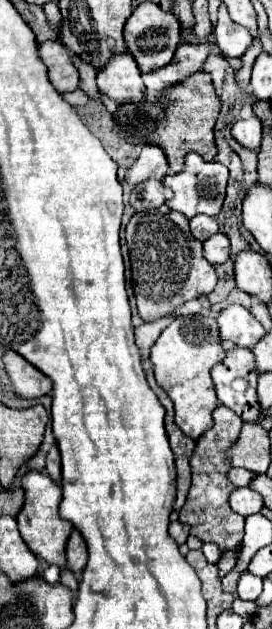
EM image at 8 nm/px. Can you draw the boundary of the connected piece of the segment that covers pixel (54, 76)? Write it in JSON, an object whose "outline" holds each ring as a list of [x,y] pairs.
{"outline":[[[45,41],[39,45],[39,55],[49,69],[49,79],[59,93],[75,91],[79,87],[79,71],[71,61],[67,47],[59,41]]]}

